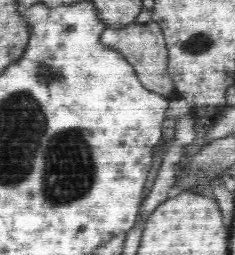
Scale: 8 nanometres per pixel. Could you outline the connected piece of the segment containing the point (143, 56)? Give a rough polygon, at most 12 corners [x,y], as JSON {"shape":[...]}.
{"shape":[[161,26],[106,28],[114,46],[150,92],[175,96]]}

